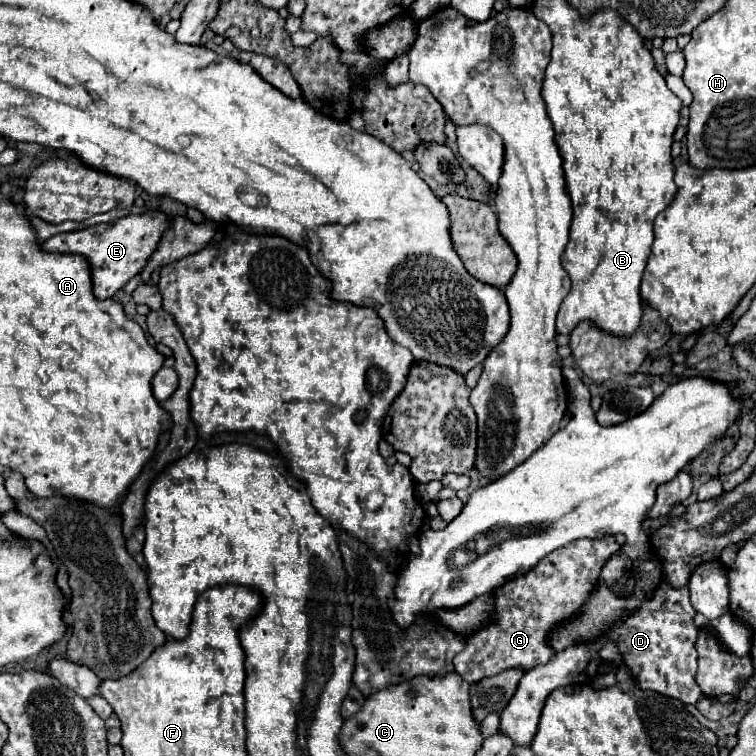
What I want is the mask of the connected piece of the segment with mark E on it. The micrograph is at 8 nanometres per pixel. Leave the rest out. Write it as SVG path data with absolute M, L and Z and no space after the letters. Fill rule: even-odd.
M146 211L146 213L122 217L114 223L100 223L88 229L54 235L48 241L44 241L40 249L46 253L82 255L90 265L94 297L110 299L116 291L120 291L126 285L128 279L132 279L144 269L146 261L156 251L156 245L166 227L168 227L168 215L164 215L162 211Z

